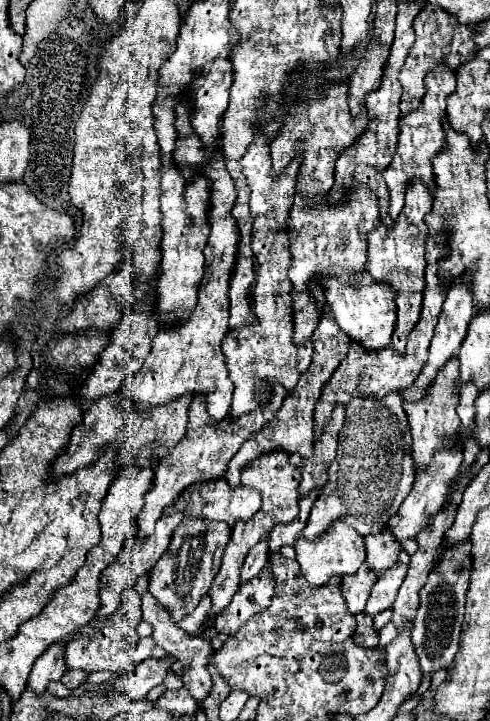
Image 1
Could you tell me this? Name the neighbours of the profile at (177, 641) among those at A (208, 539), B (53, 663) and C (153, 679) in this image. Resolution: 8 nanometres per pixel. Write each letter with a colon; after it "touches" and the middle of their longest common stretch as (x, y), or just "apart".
A: touches (157, 600)
B: apart
C: touches (173, 655)

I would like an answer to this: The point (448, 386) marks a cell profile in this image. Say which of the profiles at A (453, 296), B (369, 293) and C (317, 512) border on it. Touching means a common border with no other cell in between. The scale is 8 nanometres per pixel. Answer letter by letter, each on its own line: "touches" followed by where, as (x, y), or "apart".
A: touches (432, 379)
B: apart
C: touches (411, 435)

